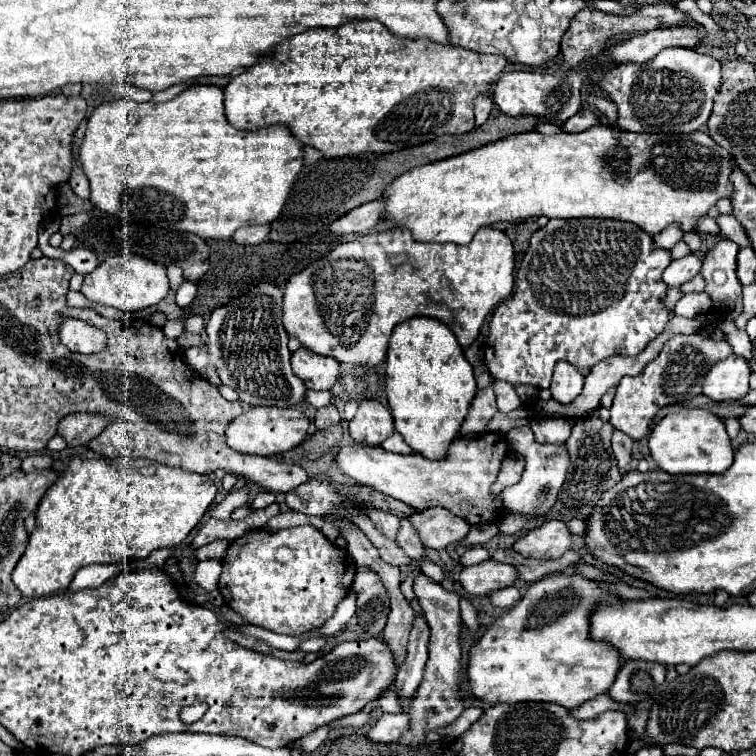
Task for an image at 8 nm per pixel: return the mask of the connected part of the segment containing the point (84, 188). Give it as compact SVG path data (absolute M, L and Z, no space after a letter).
M72 162L72 176L70 176L70 186L72 186L72 190L76 192L76 196L80 196L82 200L88 200L90 198L90 188L88 188L88 180L86 180L86 176L84 176L84 172L80 170L80 166L76 164L76 162Z

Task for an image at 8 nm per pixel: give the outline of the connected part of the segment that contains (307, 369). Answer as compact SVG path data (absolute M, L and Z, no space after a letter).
M298 348L292 354L292 370L310 390L330 390L338 378L340 364L334 358L314 354L306 348Z

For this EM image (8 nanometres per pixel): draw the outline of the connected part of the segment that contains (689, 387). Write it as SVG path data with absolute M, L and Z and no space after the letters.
M678 334L670 338L670 342L662 348L656 360L646 364L642 374L630 378L624 376L616 388L616 396L610 408L610 424L624 434L628 434L632 440L640 440L646 436L650 420L658 414L660 408L684 402L694 396L702 394L706 372L718 362L732 354L730 346L722 340L716 342L712 338L704 338L702 334Z

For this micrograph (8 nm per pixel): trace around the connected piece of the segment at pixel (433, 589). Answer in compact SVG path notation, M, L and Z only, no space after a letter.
M420 574L414 582L414 592L420 600L420 606L426 614L432 638L430 638L430 658L426 662L422 684L414 694L414 700L408 708L410 726L398 740L402 746L424 746L428 732L436 732L440 728L450 726L464 712L464 688L462 688L462 652L460 652L460 608L458 594L446 592L438 582Z

